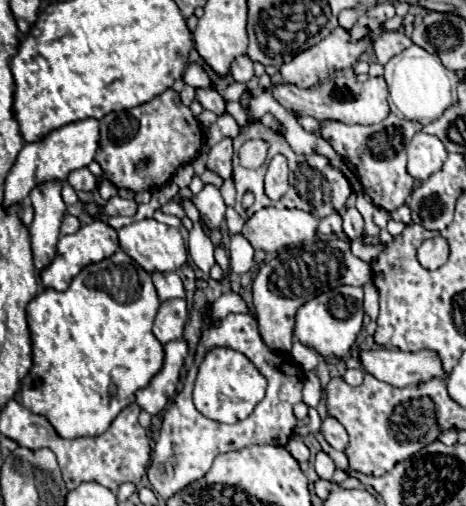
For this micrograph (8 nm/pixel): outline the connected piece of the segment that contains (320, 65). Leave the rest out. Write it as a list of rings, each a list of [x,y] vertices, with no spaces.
[[[336,27],[326,39],[322,39],[314,47],[310,47],[306,51],[302,51],[300,55],[296,55],[290,63],[284,63],[280,67],[280,75],[282,75],[284,83],[292,83],[292,85],[296,85],[300,89],[314,87],[316,83],[320,83],[322,79],[326,79],[334,71],[350,69],[366,53],[368,45],[370,45],[370,33],[366,37],[362,37],[360,41],[350,41],[350,31],[342,29],[342,27]]]

